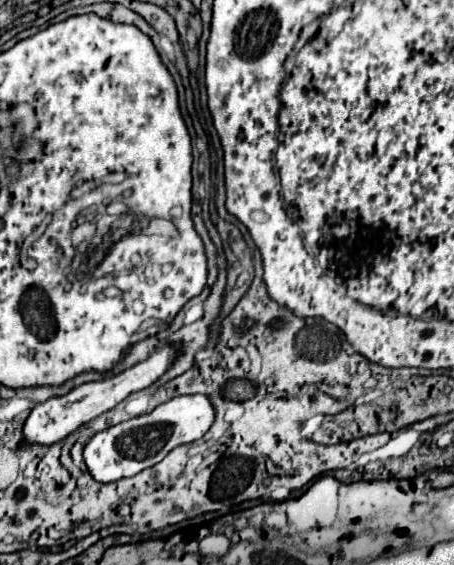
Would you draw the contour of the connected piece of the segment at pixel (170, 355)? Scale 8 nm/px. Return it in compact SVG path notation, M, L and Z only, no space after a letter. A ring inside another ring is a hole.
M163 344L159 346L157 352L153 352L147 360L135 364L133 368L107 378L103 382L89 382L89 384L81 384L79 388L73 388L69 394L59 396L59 398L51 398L47 402L41 402L37 406L33 406L33 410L29 412L25 424L23 424L23 442L33 446L51 446L61 442L63 438L67 438L71 432L75 432L79 426L87 424L89 420L97 418L99 414L115 408L121 400L125 400L129 394L139 392L147 386L151 386L153 382L157 382L171 366L173 362L181 356L181 344Z

